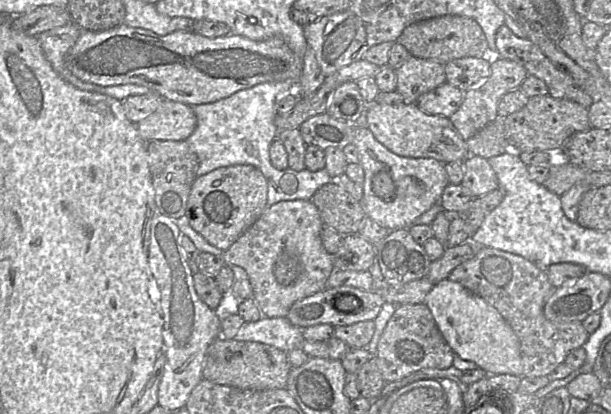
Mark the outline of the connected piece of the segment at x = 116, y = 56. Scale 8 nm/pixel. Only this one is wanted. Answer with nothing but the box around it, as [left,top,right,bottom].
[65,24,303,106]

